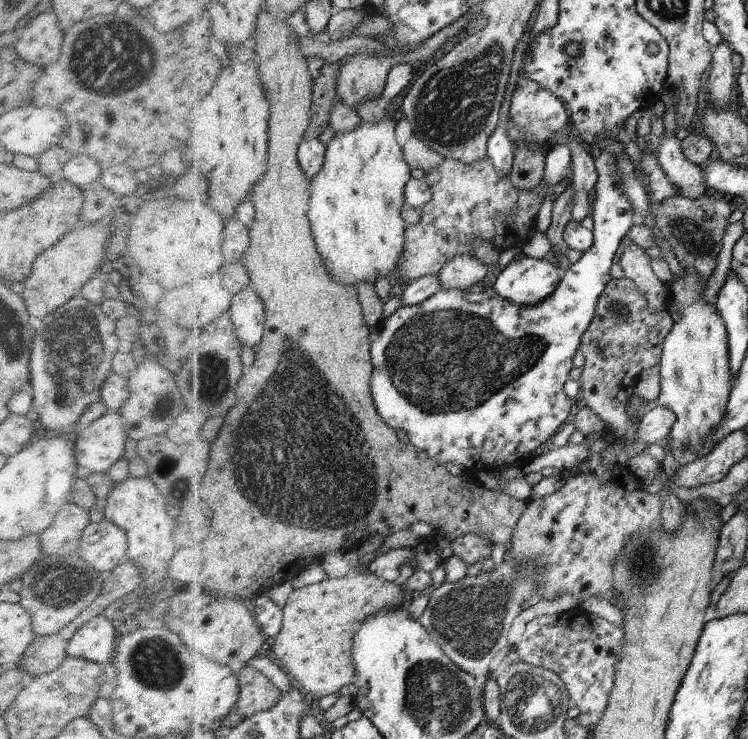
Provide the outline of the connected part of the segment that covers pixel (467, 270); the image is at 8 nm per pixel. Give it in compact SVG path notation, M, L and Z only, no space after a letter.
M474 255L456 256L440 270L441 289L468 290L474 284L481 283L488 274L486 264L482 264Z

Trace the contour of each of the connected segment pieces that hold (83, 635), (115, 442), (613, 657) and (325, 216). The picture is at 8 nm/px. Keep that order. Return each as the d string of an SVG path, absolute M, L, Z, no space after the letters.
M100 614L76 630L66 653L67 656L105 665L114 656L117 641L114 625Z
M119 413L104 414L78 434L74 442L77 465L91 473L106 473L124 456L128 438Z
M578 606L572 610L568 610L568 612L562 612L561 614L554 614L551 616L538 616L537 618L534 618L534 620L528 622L528 624L525 625L524 634L522 634L520 642L515 645L514 650L516 650L516 653L519 655L522 662L533 666L540 666L541 668L548 669L549 671L556 673L557 676L560 677L568 686L567 690L569 699L573 706L577 706L580 709L580 713L603 714L608 705L610 690L612 690L612 686L614 685L614 666L616 666L616 662L618 662L618 660L620 660L620 656L622 656L624 643L625 634L621 626L616 626L615 624L612 624L612 622L604 620L604 618L598 618L598 616L594 614L589 614L582 607Z
M387 115L387 117L378 122L362 122L362 126L356 128L354 132L337 132L327 146L326 165L320 170L320 174L313 179L313 201L310 219L313 221L314 236L316 236L316 241L318 242L318 250L320 250L322 258L326 260L326 264L330 268L330 274L342 284L352 284L352 286L358 287L361 283L376 282L380 276L391 278L394 282L396 274L398 274L400 260L405 256L407 229L406 220L402 218L402 210L404 210L404 205L406 205L406 186L412 179L412 168L406 157L405 146L402 147L402 144L398 142L398 136L396 136L397 124L398 122L392 116Z

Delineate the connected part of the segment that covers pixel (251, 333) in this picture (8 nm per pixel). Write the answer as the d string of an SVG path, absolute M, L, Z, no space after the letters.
M253 285L236 296L232 314L240 341L252 349L260 346L267 330L267 309Z

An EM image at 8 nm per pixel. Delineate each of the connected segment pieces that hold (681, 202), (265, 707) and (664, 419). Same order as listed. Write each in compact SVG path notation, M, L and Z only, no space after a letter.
M708 192L696 200L682 196L670 196L658 204L653 204L654 224L662 236L672 244L672 250L683 269L694 268L702 280L709 280L716 268L716 260L721 250L721 241L730 224L732 210L728 201L714 198Z
M246 665L238 676L241 678L242 696L237 711L246 719L260 712L274 710L284 696L282 686L274 684L266 674L250 665Z
M658 406L641 418L634 434L634 442L640 443L642 447L653 443L661 444L669 435L674 422L672 410Z

